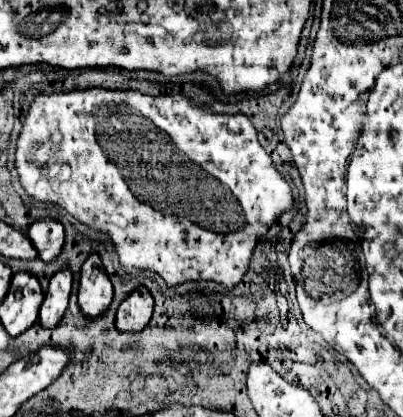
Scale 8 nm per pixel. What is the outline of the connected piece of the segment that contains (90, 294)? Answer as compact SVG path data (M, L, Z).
M93 252L85 264L81 266L81 278L79 278L79 308L85 314L101 314L111 304L113 298L113 286L111 280L103 268L103 262L97 252Z

